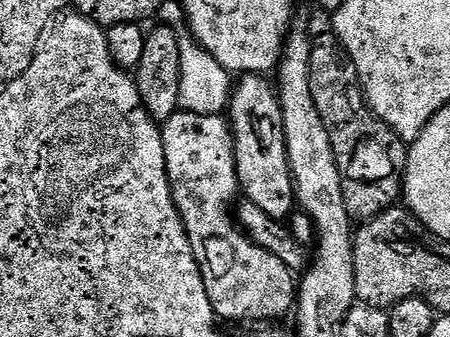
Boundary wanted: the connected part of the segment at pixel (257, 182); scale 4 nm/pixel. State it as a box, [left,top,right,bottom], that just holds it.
[226,74,297,222]

